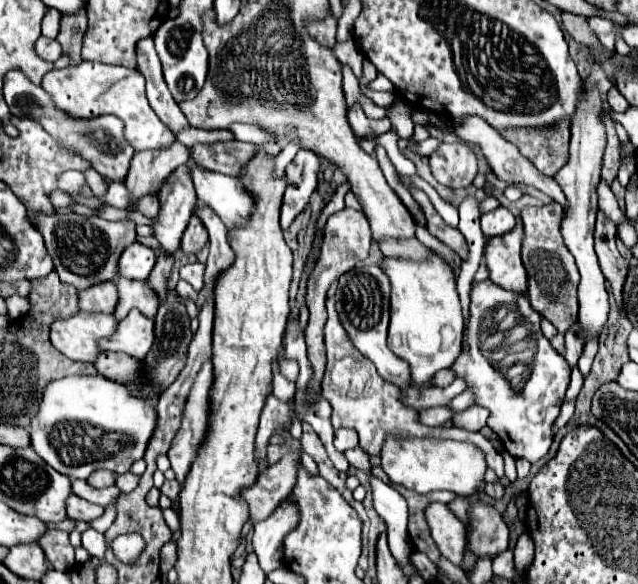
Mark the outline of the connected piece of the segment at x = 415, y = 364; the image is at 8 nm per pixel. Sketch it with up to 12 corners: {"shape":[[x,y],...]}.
{"shape":[[437,255],[383,257],[387,345],[413,387],[461,353],[455,277]]}

